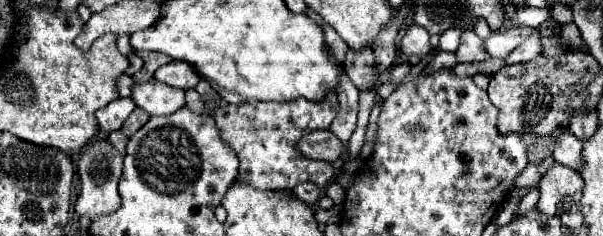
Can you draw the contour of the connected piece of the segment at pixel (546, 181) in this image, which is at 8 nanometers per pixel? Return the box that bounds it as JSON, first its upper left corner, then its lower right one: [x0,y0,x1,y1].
[538,163,582,215]

